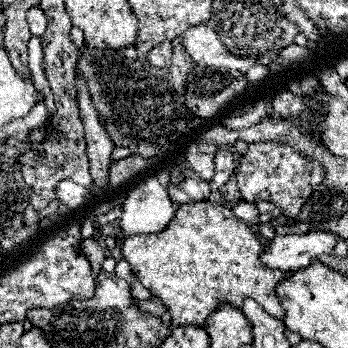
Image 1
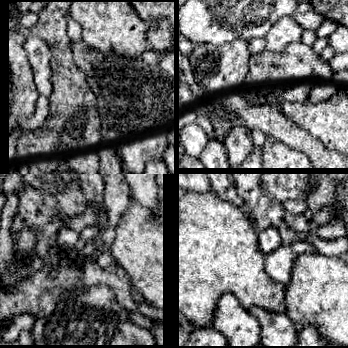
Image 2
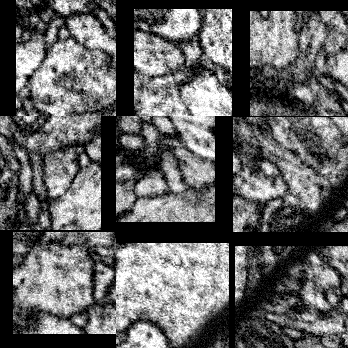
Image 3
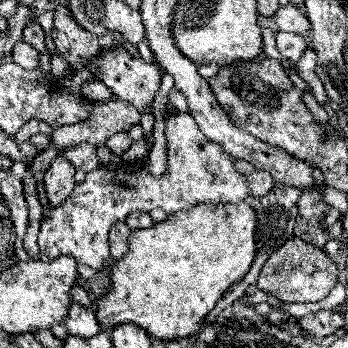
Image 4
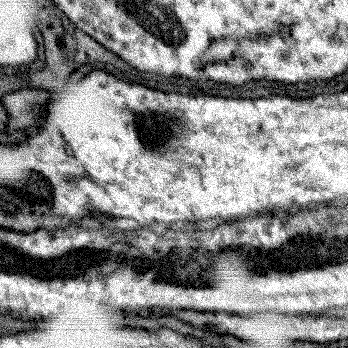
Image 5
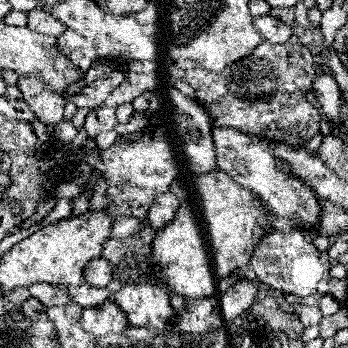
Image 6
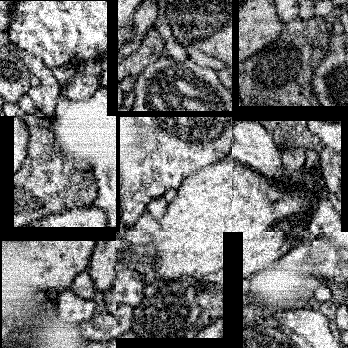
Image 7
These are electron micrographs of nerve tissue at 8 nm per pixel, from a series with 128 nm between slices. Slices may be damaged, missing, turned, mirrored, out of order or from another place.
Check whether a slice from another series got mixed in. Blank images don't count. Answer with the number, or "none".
5

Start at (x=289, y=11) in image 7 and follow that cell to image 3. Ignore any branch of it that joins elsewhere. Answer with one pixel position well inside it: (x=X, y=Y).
(x=345, y=70)

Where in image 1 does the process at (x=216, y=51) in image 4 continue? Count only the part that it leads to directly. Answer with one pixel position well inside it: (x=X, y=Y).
(x=97, y=8)

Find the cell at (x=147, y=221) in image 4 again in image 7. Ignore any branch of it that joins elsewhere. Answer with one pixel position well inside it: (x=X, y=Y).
(x=157, y=207)

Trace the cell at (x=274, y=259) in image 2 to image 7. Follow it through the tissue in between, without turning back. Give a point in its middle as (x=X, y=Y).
(x=74, y=310)

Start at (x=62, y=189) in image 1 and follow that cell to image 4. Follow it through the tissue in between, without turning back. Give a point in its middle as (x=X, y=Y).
(x=80, y=228)

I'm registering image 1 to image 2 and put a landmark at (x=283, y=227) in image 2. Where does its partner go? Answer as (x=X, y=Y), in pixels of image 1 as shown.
(x=269, y=222)

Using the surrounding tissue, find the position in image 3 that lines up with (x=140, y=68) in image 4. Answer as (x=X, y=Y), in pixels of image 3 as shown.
(x=187, y=55)

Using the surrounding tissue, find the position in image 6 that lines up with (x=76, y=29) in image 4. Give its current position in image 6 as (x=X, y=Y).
(x=124, y=5)

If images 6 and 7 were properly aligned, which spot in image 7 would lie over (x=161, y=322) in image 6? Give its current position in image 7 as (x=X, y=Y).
(x=133, y=311)

